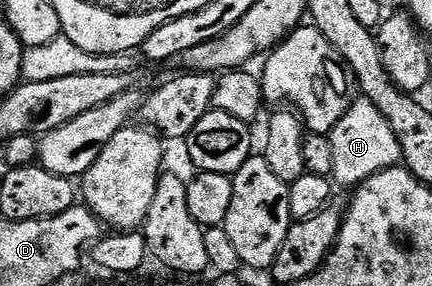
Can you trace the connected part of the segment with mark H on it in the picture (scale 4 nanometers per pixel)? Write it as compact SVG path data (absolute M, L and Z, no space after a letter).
M354 99L328 137L335 158L331 177L334 185L342 184L343 187L353 190L375 174L398 167L402 163L401 147L395 138L395 130L391 130L387 118L379 114L379 110L370 100Z

